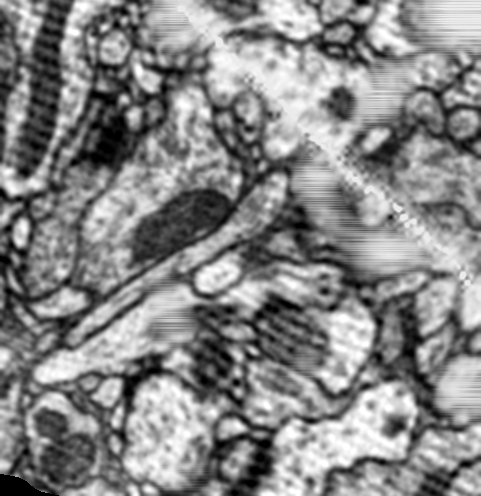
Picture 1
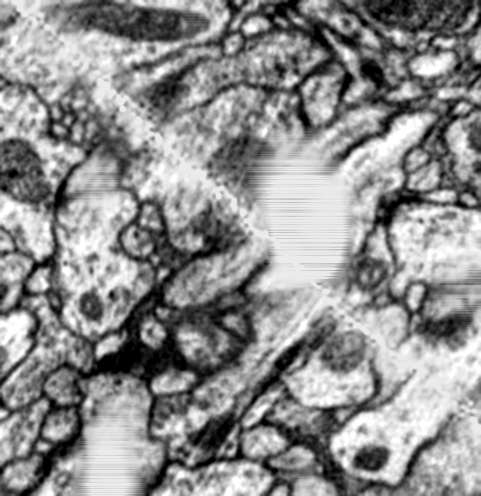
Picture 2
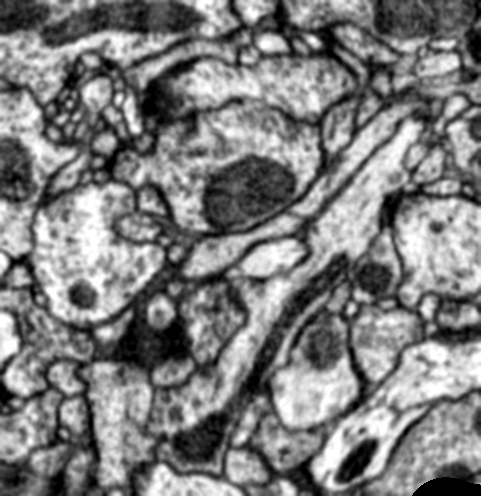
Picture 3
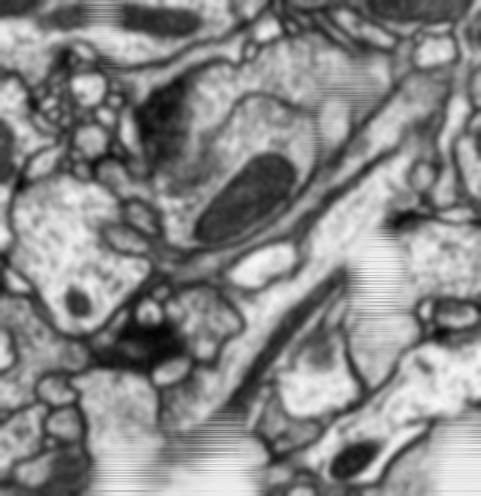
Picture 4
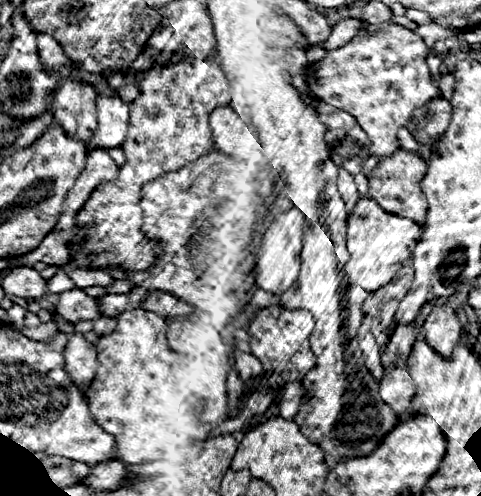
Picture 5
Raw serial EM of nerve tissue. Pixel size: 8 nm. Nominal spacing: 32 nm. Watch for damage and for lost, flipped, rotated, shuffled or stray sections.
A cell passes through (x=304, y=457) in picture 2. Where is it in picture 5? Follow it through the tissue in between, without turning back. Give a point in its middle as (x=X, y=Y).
(x=403, y=337)

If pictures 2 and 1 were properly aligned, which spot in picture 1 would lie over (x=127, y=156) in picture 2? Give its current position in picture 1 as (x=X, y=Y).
(x=168, y=75)

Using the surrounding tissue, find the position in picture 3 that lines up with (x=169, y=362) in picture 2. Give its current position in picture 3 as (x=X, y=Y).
(x=174, y=346)

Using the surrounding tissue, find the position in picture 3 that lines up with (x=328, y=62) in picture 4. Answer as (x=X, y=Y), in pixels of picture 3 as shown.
(x=334, y=81)

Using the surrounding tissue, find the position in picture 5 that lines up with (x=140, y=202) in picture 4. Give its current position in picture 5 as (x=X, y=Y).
(x=148, y=299)

